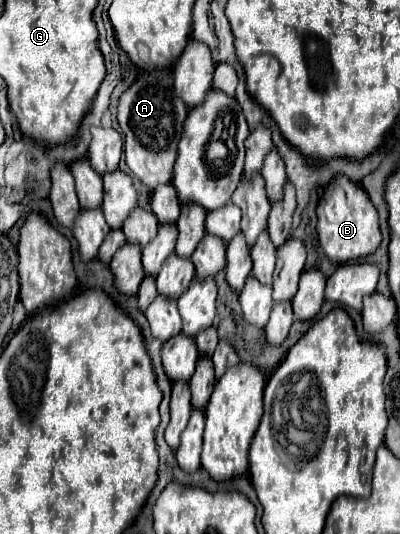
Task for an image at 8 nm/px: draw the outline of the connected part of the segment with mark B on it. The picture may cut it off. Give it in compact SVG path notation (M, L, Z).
M336 176L326 186L326 194L318 202L316 216L316 232L320 246L332 262L348 262L370 256L382 242L382 234L378 228L378 212L374 204L370 202L366 190L360 184L352 182L348 176Z

